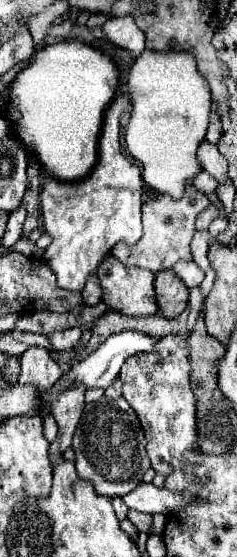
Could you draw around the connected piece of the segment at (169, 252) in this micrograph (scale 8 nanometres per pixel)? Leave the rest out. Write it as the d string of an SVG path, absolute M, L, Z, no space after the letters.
M194 185L186 187L186 193L182 199L172 199L168 195L158 195L156 199L144 203L142 207L142 223L144 233L142 239L136 245L118 243L112 249L112 255L126 267L142 267L152 273L158 273L162 269L170 269L176 261L190 261L190 241L194 237L194 221L196 217L210 205L208 197L194 189Z

